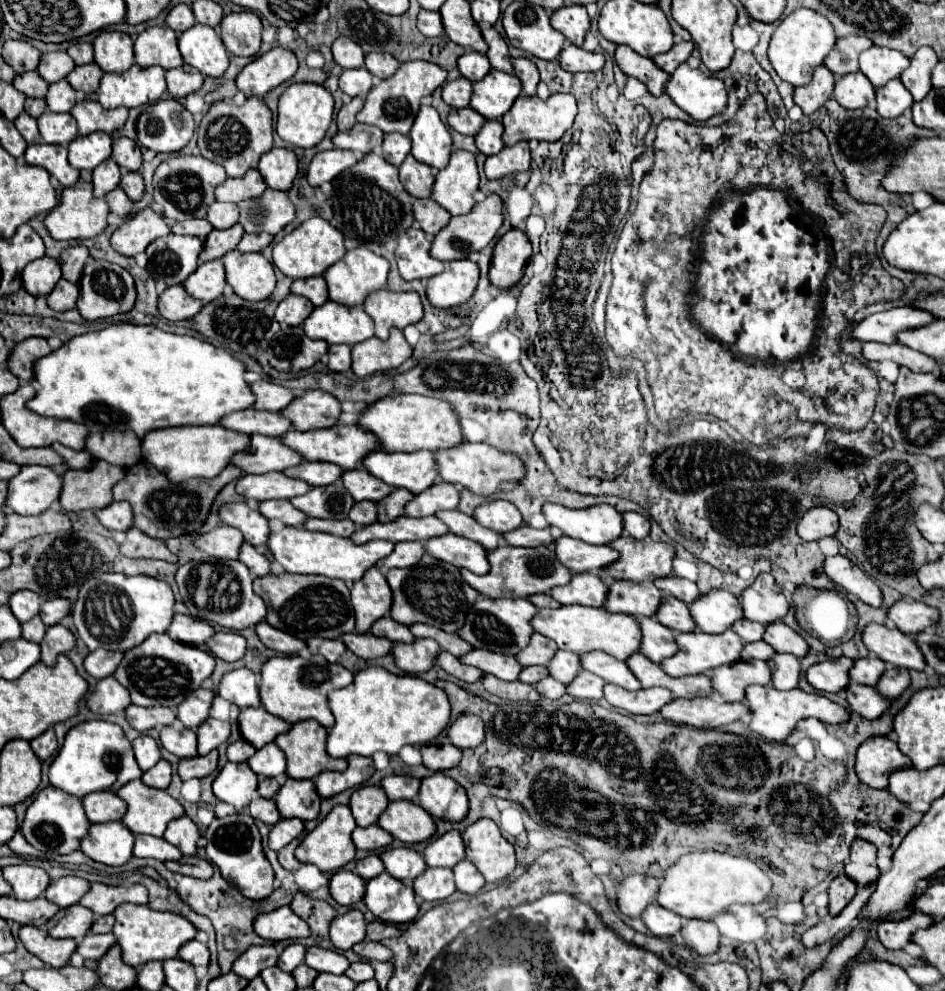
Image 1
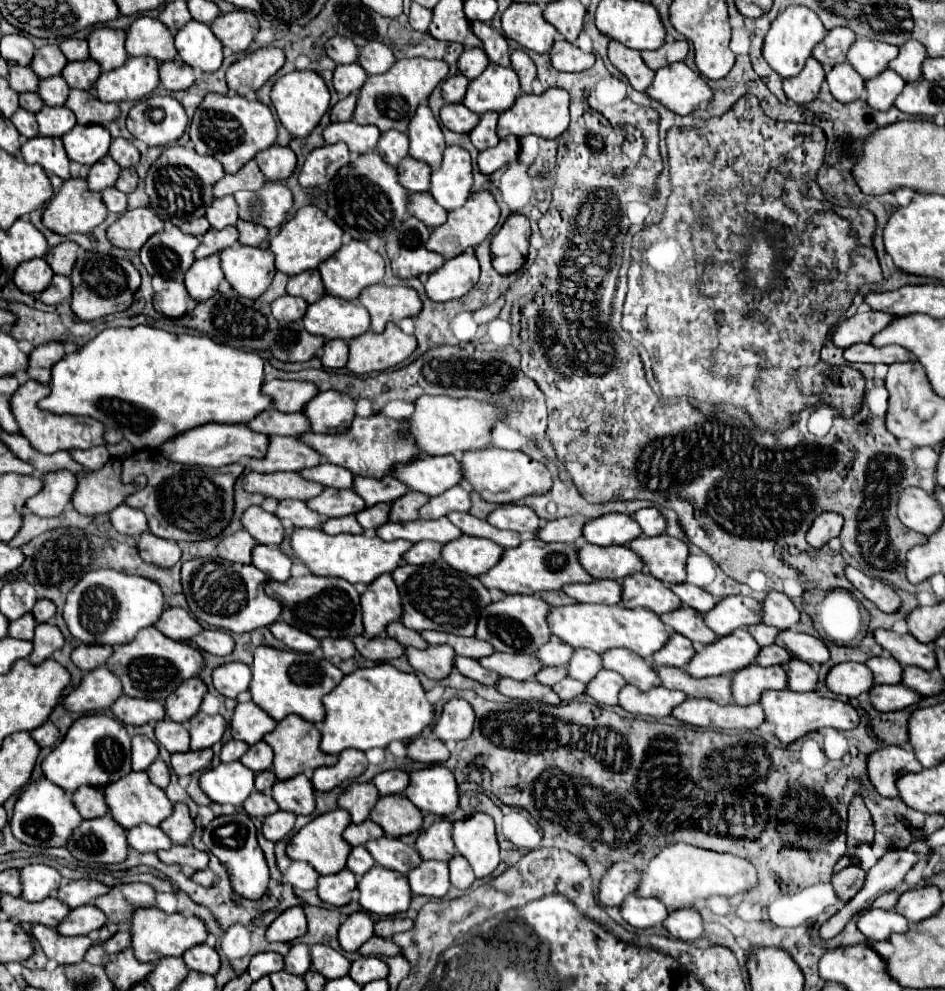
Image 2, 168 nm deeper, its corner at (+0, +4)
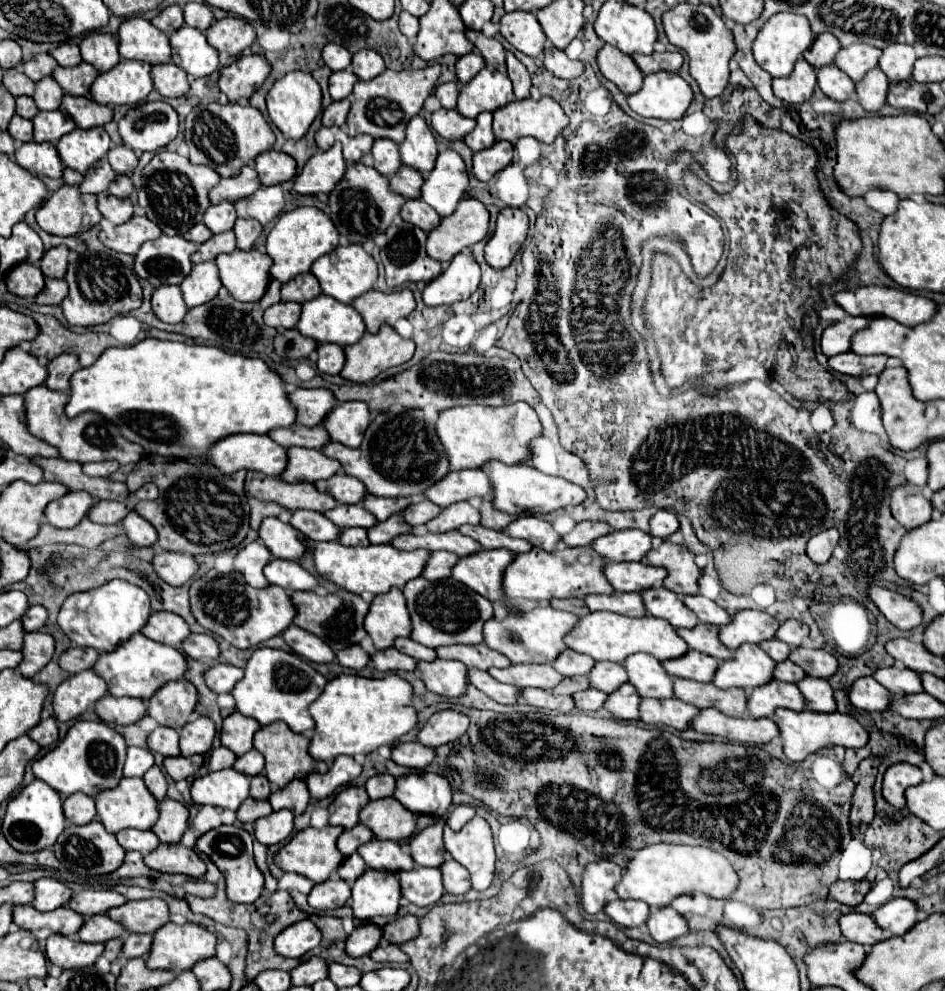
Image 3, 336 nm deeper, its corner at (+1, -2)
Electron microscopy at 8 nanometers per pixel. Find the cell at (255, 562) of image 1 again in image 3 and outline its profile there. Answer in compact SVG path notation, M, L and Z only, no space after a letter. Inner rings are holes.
M273 558L267 566L265 566L265 576L271 584L281 586L289 592L297 592L297 590L315 590L319 586L319 580L315 576L311 576L305 568L301 568L301 564L295 564L291 560L277 560Z

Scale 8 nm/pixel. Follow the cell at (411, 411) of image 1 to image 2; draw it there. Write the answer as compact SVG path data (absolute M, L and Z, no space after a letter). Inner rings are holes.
M420 396L414 402L414 414L406 420L408 434L412 434L416 448L424 454L454 454L460 456L466 450L480 450L490 444L488 430L498 420L498 410L486 402L472 398L448 398L448 396Z

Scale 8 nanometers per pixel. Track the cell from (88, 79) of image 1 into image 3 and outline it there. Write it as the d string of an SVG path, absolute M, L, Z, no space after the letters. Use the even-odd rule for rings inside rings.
M81 62L79 66L73 66L73 68L57 66L53 72L53 78L63 88L63 92L73 96L87 96L95 76L97 76L97 70L87 62Z

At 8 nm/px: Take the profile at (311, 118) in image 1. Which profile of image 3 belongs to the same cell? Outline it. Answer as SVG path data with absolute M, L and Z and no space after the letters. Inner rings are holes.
M301 70L287 72L267 92L267 112L269 112L271 122L287 138L299 140L299 138L305 136L305 132L309 130L311 122L321 112L321 88L319 88L319 84L315 82L315 78L309 72L301 72Z

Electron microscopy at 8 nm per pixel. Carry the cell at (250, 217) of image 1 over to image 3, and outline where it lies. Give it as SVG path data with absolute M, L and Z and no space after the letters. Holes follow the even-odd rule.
M261 186L255 194L235 202L239 218L255 218L261 224L275 220L283 212L285 200L281 186Z

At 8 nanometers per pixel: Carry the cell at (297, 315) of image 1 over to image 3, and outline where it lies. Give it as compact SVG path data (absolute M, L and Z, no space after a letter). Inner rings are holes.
M277 302L275 306L269 306L263 314L263 320L267 326L273 328L295 328L301 316L301 306L297 302Z

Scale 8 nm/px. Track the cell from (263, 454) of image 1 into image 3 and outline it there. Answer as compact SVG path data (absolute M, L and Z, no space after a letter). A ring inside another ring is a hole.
M289 448L289 464L281 474L285 482L317 482L331 478L341 470L341 464L327 458L321 450L309 448Z

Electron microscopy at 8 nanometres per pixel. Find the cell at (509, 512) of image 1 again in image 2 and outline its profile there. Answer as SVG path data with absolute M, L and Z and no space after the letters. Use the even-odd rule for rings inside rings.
M502 504L502 506L498 506L494 512L488 514L486 522L496 526L496 528L514 530L514 532L520 532L520 534L522 532L536 534L536 530L540 528L538 516L528 506L520 506L520 504Z

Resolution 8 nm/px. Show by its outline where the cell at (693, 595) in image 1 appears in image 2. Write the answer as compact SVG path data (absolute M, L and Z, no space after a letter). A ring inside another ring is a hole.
M682 582L682 584L672 584L670 590L682 600L682 604L698 610L698 612L706 612L706 610L712 610L712 606L716 606L716 600L712 594L708 594L706 590L694 586L694 584L688 584L688 582Z

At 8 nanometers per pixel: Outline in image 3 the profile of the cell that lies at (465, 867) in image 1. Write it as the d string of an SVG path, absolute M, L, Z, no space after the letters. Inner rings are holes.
M445 860L441 864L441 876L443 876L443 886L449 894L465 894L471 890L471 880L469 872L455 860Z

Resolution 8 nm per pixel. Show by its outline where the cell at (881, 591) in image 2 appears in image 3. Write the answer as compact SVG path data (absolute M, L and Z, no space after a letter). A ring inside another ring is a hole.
M871 586L869 596L877 604L881 614L893 626L897 626L901 630L913 630L923 622L921 606L915 600L911 600L911 598L899 594L899 592L879 588L879 586Z

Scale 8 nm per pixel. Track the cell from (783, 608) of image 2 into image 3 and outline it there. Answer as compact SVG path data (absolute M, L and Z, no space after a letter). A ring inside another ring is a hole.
M787 620L781 624L781 628L777 630L777 636L779 640L783 640L785 644L797 648L803 644L803 640L809 636L809 626L799 622L799 620Z

